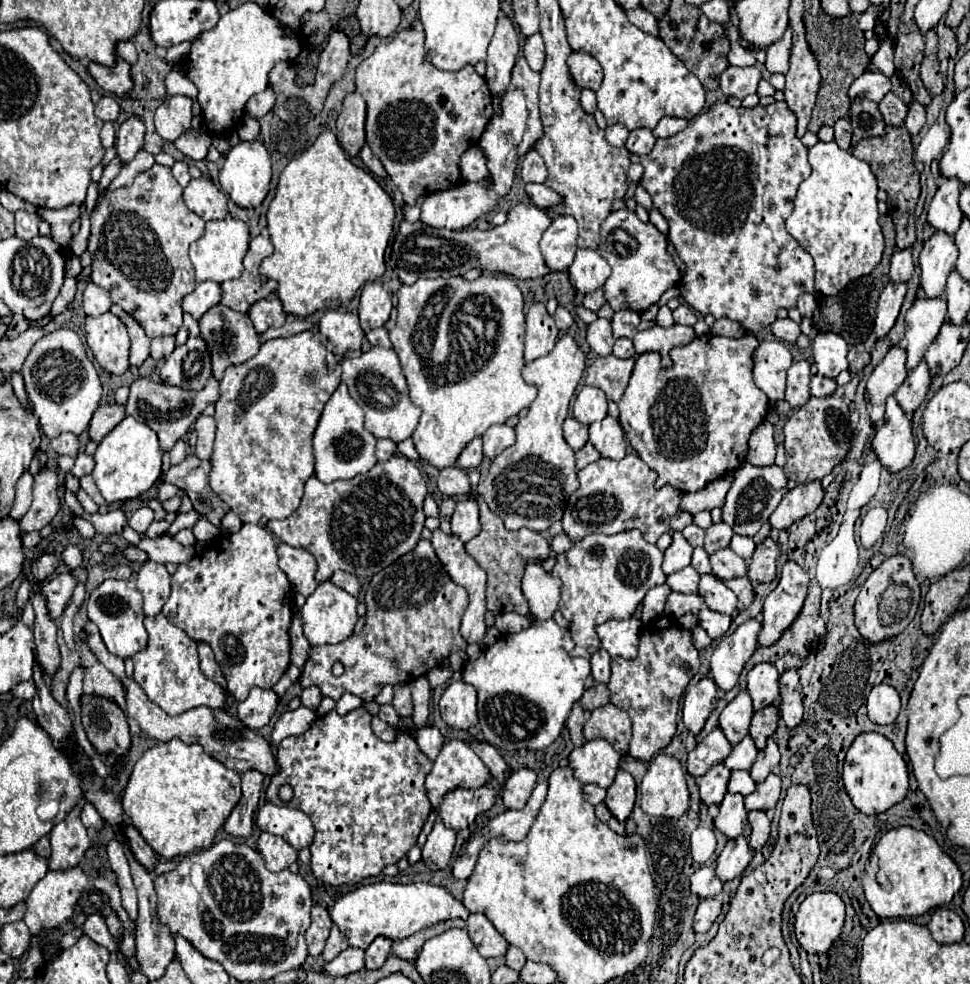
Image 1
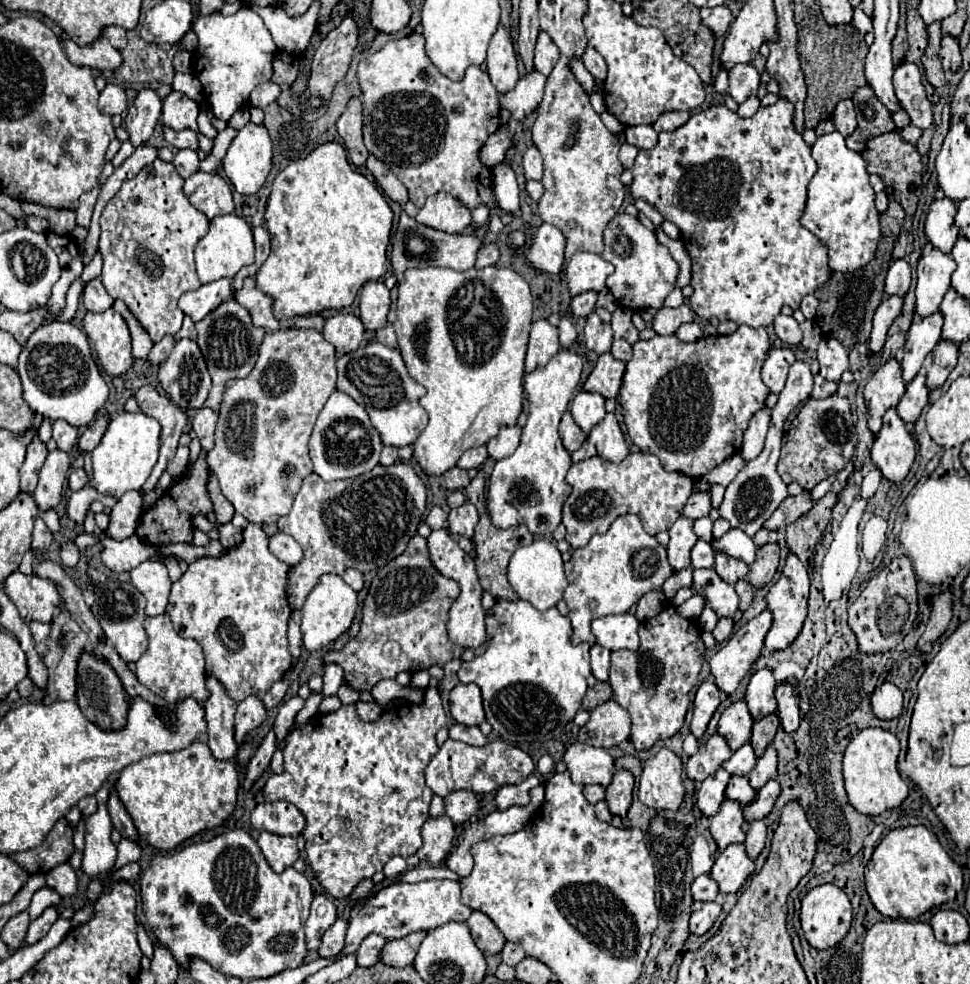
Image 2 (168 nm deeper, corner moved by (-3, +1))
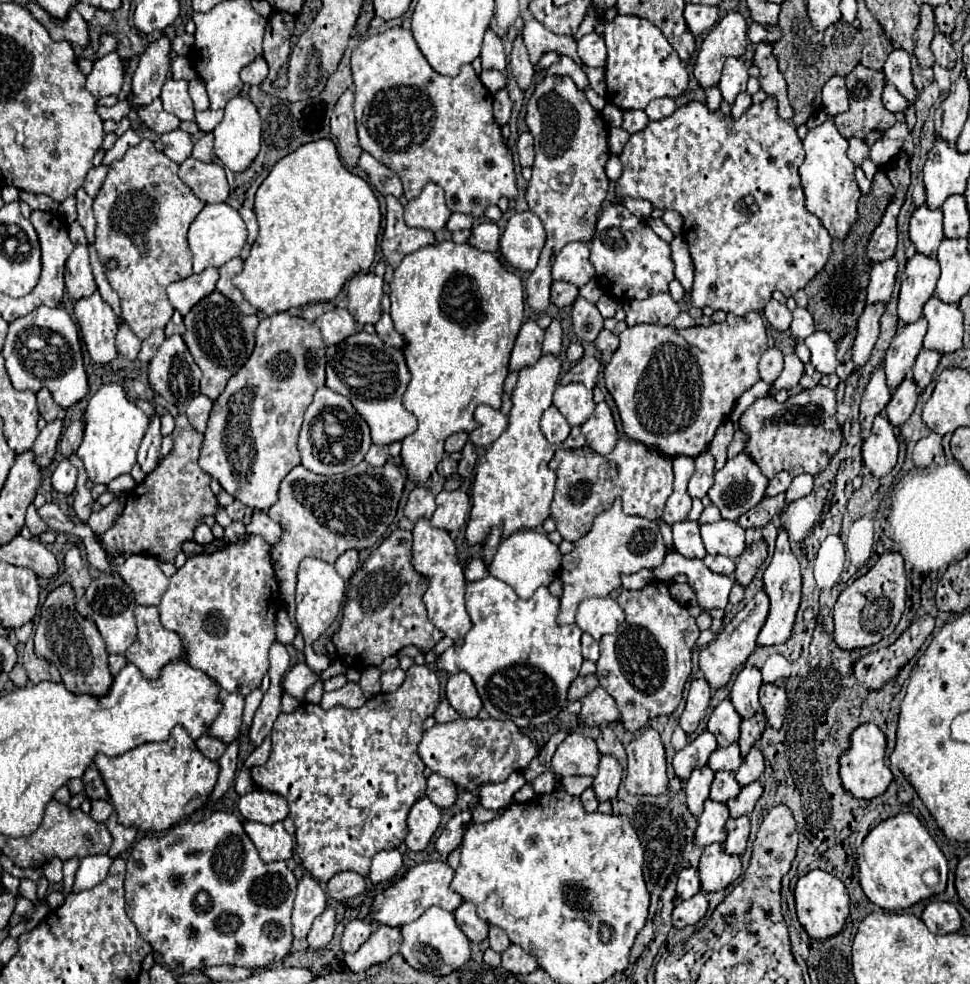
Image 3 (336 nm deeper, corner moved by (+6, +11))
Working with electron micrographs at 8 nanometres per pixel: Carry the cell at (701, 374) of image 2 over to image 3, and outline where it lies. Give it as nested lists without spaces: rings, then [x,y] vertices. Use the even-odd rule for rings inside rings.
[[[749,311],[743,317],[727,315],[725,323],[713,323],[709,327],[673,329],[641,323],[635,327],[627,327],[623,333],[619,333],[619,341],[621,343],[611,361],[605,365],[603,375],[605,387],[617,403],[627,437],[647,447],[659,449],[667,457],[675,457],[681,453],[697,457],[709,447],[715,429],[723,421],[727,421],[737,397],[747,387],[759,381],[757,365],[763,351],[767,349],[767,329],[761,313]]]

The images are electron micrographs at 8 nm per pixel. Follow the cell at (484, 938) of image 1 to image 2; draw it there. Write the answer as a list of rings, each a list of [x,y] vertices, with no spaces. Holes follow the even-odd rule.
[[[472,911],[466,925],[470,927],[472,939],[484,955],[494,955],[494,953],[502,951],[506,939],[488,915],[484,915],[482,911]]]

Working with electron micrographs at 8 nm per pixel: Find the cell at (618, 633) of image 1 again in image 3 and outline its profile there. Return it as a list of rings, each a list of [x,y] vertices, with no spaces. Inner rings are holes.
[[[591,597],[577,609],[579,629],[595,637],[597,641],[607,633],[615,633],[623,621],[625,613],[611,597]]]

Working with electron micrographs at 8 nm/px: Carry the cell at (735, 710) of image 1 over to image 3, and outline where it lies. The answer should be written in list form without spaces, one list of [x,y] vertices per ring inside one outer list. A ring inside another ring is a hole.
[[[725,699],[713,709],[707,721],[707,731],[711,731],[717,737],[719,747],[727,747],[739,739],[739,725],[741,725],[739,713],[731,705],[731,701]]]

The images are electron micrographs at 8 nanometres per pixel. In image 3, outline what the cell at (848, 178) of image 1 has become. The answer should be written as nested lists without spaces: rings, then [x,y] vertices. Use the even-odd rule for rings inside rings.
[[[827,119],[823,125],[811,129],[803,141],[805,149],[805,161],[799,167],[801,185],[805,191],[805,205],[807,209],[821,219],[825,229],[831,233],[831,237],[845,239],[847,231],[857,219],[857,201],[861,197],[861,191],[855,181],[855,163],[849,161],[847,153],[847,139],[841,137],[835,123]]]

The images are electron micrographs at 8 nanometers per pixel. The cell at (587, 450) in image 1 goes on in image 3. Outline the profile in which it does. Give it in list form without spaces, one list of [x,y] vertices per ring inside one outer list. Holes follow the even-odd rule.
[[[573,427],[571,433],[569,433],[569,437],[563,441],[563,447],[565,449],[577,449],[577,447],[583,447],[583,445],[585,445],[585,437],[583,437],[581,429]]]

